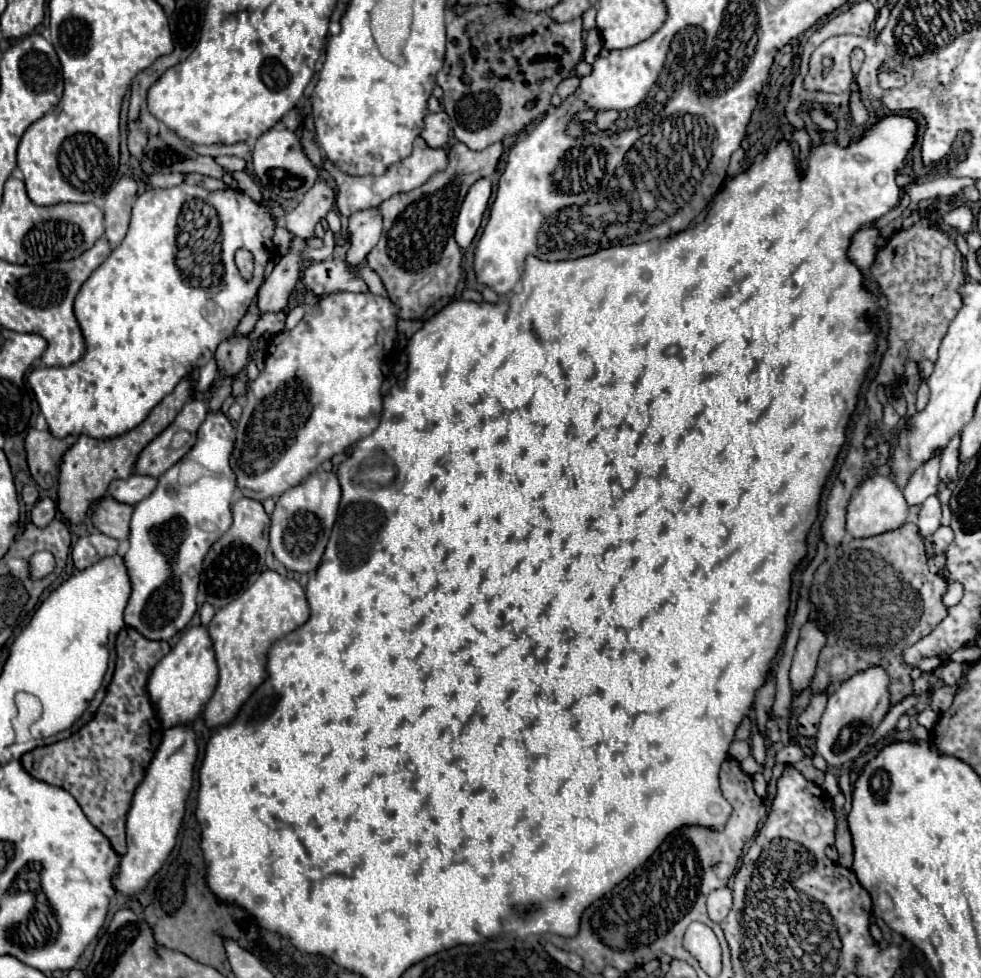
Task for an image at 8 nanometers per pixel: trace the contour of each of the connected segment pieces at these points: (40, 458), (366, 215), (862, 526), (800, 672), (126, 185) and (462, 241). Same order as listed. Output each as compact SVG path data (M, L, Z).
M30 428L24 446L26 446L26 462L34 482L44 490L54 488L58 482L60 458L70 448L70 442L66 438L64 440L54 438L48 430Z
M378 208L352 214L348 222L348 250L344 256L348 268L358 268L360 264L364 264L368 252L378 244L380 234L382 222Z
M888 476L866 478L852 494L846 506L846 532L852 538L870 538L900 528L906 522L908 504L904 502L902 490Z
M806 622L800 630L800 640L790 668L790 686L794 694L802 694L810 686L822 646L824 646L824 634L820 634L820 630L812 626L812 622Z
M121 178L110 186L104 198L104 234L110 246L118 246L128 232L130 210L136 198L136 182L132 178Z
M480 178L472 184L472 188L468 190L464 202L462 202L462 208L458 212L458 220L456 220L456 242L460 248L468 248L470 242L474 240L478 228L480 228L480 222L482 222L482 214L488 206L488 200L490 200L490 194L492 194L492 186L490 186L490 180L488 178Z

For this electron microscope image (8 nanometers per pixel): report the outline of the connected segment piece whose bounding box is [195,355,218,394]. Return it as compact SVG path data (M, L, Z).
M214 355L206 366L200 369L199 379L195 386L195 394L206 390L218 378L217 365Z

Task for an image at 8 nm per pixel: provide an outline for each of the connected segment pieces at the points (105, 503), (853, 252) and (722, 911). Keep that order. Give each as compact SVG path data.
M104 496L92 508L92 526L102 534L126 540L128 538L128 522L132 516L132 506L124 506L110 496Z
M862 228L858 230L848 246L848 260L856 264L860 270L868 270L874 262L876 254L876 240L878 240L878 230L872 228Z
M720 888L708 896L708 916L712 922L722 922L732 908L732 890Z

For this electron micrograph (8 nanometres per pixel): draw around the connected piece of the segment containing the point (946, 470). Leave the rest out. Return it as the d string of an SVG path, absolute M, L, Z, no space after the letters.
M960 436L952 438L952 442L940 454L940 482L942 484L950 484L958 478L958 466L960 466L958 446L960 446Z

